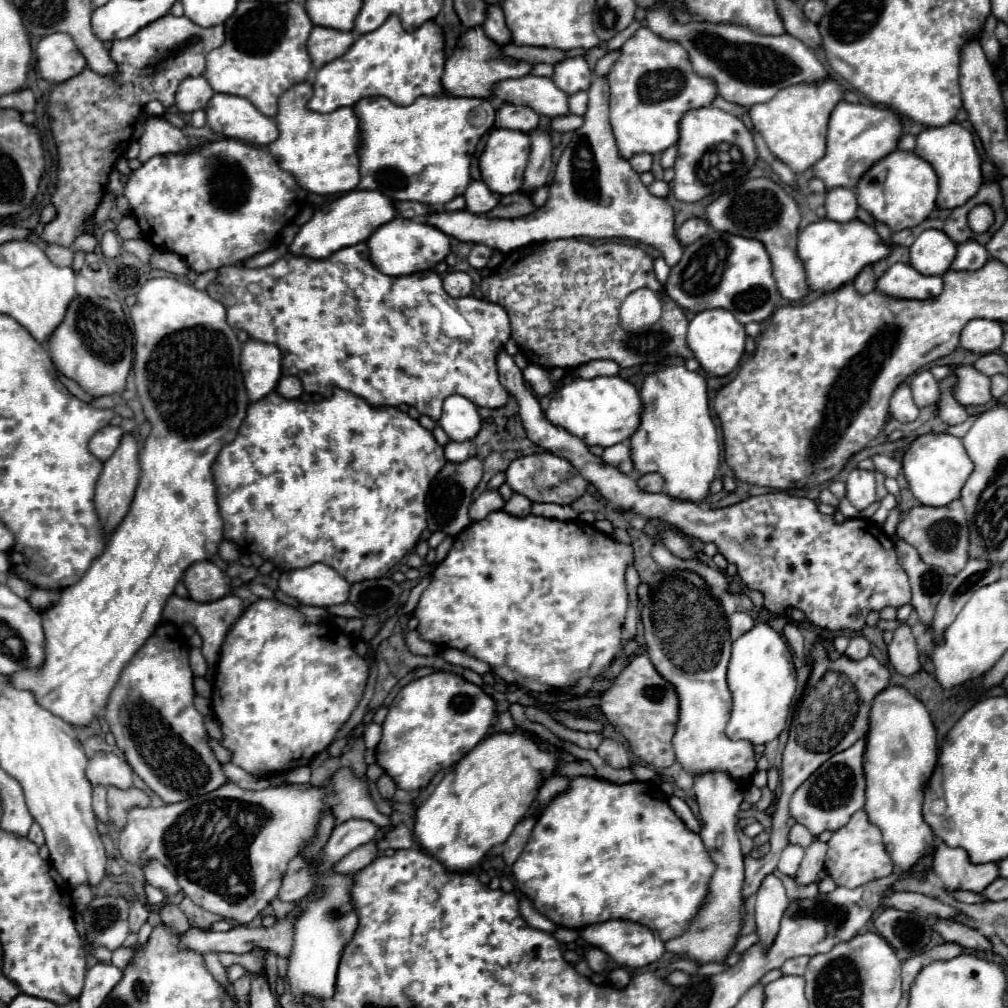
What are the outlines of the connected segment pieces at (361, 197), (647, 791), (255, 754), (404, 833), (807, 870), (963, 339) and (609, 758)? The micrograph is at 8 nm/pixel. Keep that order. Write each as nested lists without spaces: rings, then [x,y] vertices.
[[[354,189],[350,193],[344,193],[340,199],[332,201],[324,209],[318,209],[312,215],[312,219],[306,225],[302,225],[302,229],[298,231],[296,239],[290,245],[290,253],[306,255],[312,259],[326,259],[330,253],[342,247],[350,247],[366,241],[370,233],[374,233],[374,229],[378,229],[386,221],[392,221],[394,217],[396,217],[396,209],[390,197],[386,197],[384,193]]]
[[[576,777],[570,783],[570,789],[566,793],[562,793],[560,797],[556,797],[542,813],[540,819],[536,823],[536,827],[532,829],[530,841],[526,843],[524,851],[520,853],[518,861],[512,867],[512,873],[516,877],[516,887],[532,901],[532,905],[546,915],[552,923],[556,923],[558,927],[568,927],[568,929],[582,929],[586,925],[598,923],[598,921],[610,921],[610,919],[628,919],[628,921],[638,921],[650,929],[654,929],[662,941],[668,941],[672,937],[682,935],[688,925],[690,919],[696,915],[698,907],[704,903],[704,897],[708,893],[708,881],[710,875],[714,871],[714,863],[708,855],[708,851],[702,845],[702,839],[698,833],[690,831],[670,809],[668,805],[668,797],[660,791],[658,785],[650,783],[650,781],[636,781],[636,783],[628,783],[628,785],[614,785],[596,777]]]
[[[260,599],[250,605],[226,635],[216,667],[212,707],[222,727],[222,745],[232,751],[232,763],[256,777],[286,773],[308,765],[332,741],[336,731],[364,695],[368,663],[352,649],[350,639],[334,625],[306,623],[290,605]]]
[[[398,825],[398,827],[394,827],[394,829],[384,837],[384,841],[378,843],[378,847],[380,847],[382,851],[384,851],[384,849],[410,849],[410,847],[414,847],[412,833],[408,831],[408,827]]]
[[[814,841],[808,849],[806,849],[806,855],[798,867],[798,873],[796,873],[796,883],[800,887],[806,887],[814,881],[818,881],[822,869],[824,869],[824,857],[826,857],[826,843],[820,843],[820,841]]]
[[[972,319],[960,333],[960,345],[976,355],[992,353],[1002,345],[1004,331],[998,321]]]
[[[604,739],[596,751],[598,751],[598,755],[600,755],[602,759],[606,759],[606,763],[608,763],[610,767],[614,767],[614,769],[630,767],[630,753],[628,753],[626,745],[622,745],[622,743],[618,743],[618,741]]]

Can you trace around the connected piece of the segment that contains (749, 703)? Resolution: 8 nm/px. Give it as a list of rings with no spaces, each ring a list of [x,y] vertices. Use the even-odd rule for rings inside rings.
[[[758,621],[748,633],[732,643],[728,687],[734,697],[734,707],[726,725],[726,735],[730,739],[748,739],[754,745],[776,739],[786,729],[796,685],[796,667],[786,641],[766,621]]]

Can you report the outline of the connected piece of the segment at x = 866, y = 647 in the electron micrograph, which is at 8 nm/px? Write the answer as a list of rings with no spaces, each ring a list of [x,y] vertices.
[[[862,635],[852,637],[846,649],[846,657],[850,657],[852,661],[860,661],[862,657],[868,657],[868,655],[870,655],[870,643]]]

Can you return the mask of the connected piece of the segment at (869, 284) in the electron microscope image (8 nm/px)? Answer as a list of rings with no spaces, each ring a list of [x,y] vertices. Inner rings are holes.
[[[866,267],[866,269],[854,279],[854,289],[856,289],[860,295],[866,295],[866,293],[874,291],[874,283],[876,283],[876,277],[872,275],[872,269]]]

